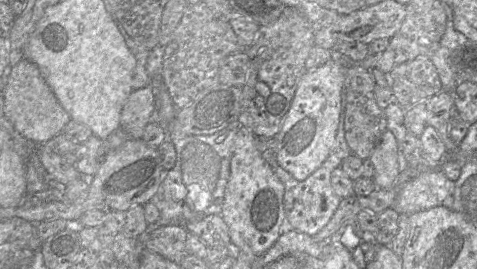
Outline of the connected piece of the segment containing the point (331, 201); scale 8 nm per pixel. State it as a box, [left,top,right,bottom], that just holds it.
[261,72,352,237]

